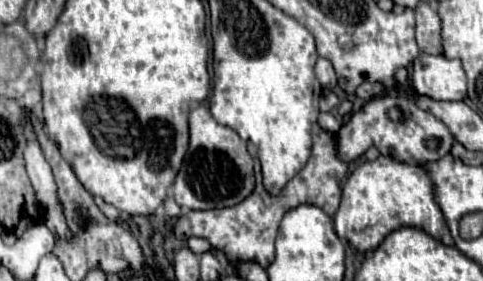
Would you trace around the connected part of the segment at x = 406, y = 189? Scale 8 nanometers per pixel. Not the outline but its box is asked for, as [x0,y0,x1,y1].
[341,155,453,251]

